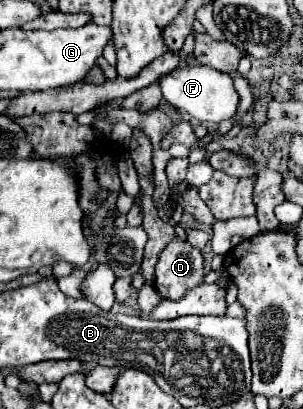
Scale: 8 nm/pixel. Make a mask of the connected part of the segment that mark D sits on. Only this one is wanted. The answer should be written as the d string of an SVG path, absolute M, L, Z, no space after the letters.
M175 236L159 254L155 266L155 290L167 298L181 298L189 288L203 284L203 256L199 248Z

